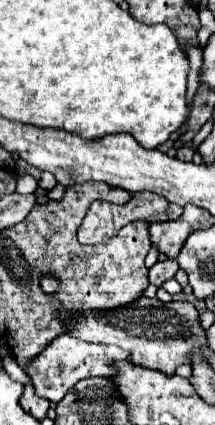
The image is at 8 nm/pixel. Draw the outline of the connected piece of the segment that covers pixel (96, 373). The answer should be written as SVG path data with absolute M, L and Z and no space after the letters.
M59 335L53 339L43 353L39 353L29 365L27 373L33 381L35 393L39 397L49 399L51 403L59 403L61 397L65 397L81 379L89 377L109 377L115 373L113 363L129 359L129 353L123 351L117 345L99 345L99 343L87 343L81 339L75 339L71 335Z

